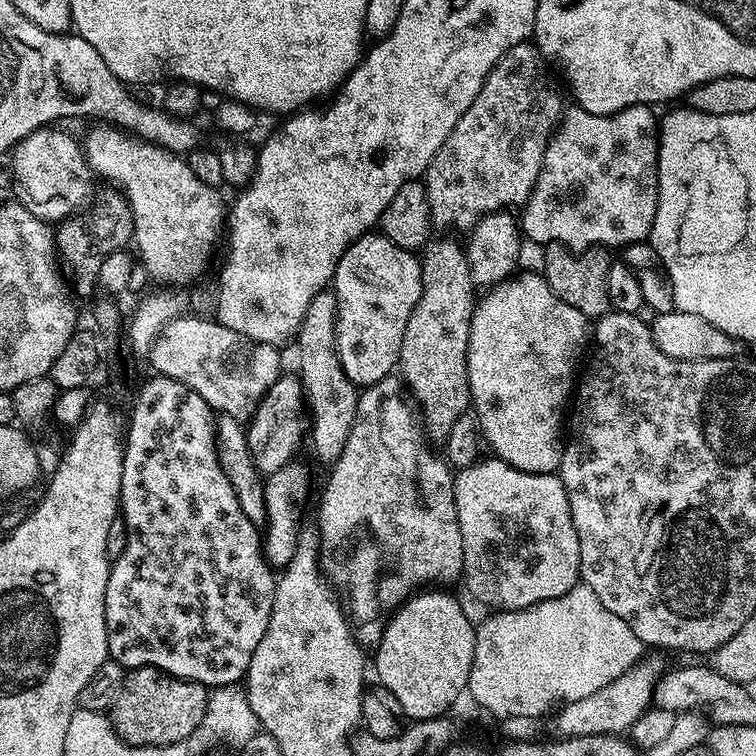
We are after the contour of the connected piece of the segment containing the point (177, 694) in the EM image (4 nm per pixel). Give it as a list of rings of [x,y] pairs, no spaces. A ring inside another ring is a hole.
[[[134,668],[124,677],[124,686],[112,701],[110,719],[114,730],[134,748],[161,748],[182,742],[198,730],[204,720],[208,705],[209,689],[193,680],[180,680],[157,668]]]

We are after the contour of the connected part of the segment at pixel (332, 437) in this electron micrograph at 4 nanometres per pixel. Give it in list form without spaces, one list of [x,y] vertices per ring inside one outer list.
[[[325,290],[310,298],[310,306],[306,306],[302,326],[296,332],[294,347],[296,356],[300,359],[298,377],[304,387],[305,401],[310,413],[310,438],[312,434],[314,452],[318,459],[330,464],[340,456],[349,437],[354,416],[357,414],[360,393],[358,386],[346,377],[346,370],[342,370],[342,362],[336,349],[335,291]]]

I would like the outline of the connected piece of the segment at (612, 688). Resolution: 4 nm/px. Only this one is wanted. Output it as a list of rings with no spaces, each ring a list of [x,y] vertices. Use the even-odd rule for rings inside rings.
[[[637,666],[629,672],[623,672],[618,678],[614,678],[614,682],[602,686],[602,690],[594,690],[590,698],[567,701],[555,713],[555,716],[557,715],[555,735],[560,738],[590,734],[618,736],[631,730],[634,722],[638,722],[641,714],[652,704],[654,675],[652,676],[650,669],[644,667]]]

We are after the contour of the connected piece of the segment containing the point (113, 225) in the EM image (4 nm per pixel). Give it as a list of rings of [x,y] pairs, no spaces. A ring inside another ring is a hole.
[[[115,195],[109,200],[97,199],[83,214],[63,221],[59,225],[60,232],[58,228],[55,233],[59,259],[63,263],[65,260],[69,270],[73,272],[70,284],[77,297],[88,296],[92,287],[97,287],[100,267],[102,262],[106,262],[106,258],[110,258],[110,254],[127,249],[133,243],[132,211],[123,195]]]

